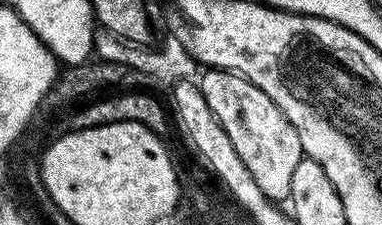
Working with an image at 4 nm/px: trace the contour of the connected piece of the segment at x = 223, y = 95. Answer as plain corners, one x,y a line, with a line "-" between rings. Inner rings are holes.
206,68
200,74
199,84
207,107
211,107
211,115
215,115
223,131
227,131
231,147
239,151
239,159
243,159
247,171
251,171
251,179
259,183
259,191
263,191
263,195
267,195
274,203
288,202
291,179
303,156
299,131
291,127
283,111
279,111
279,107
275,107
275,103
271,103
271,99
267,99
259,87
255,87
255,83
240,73

